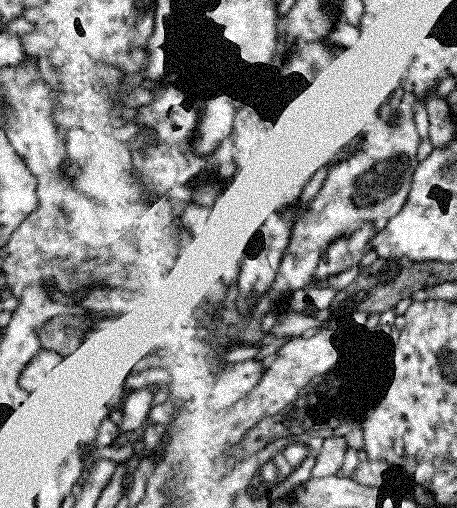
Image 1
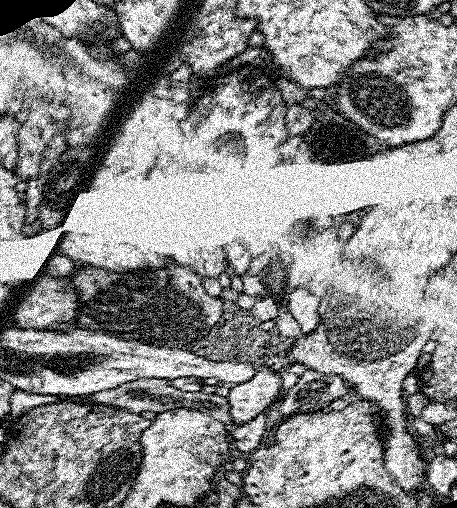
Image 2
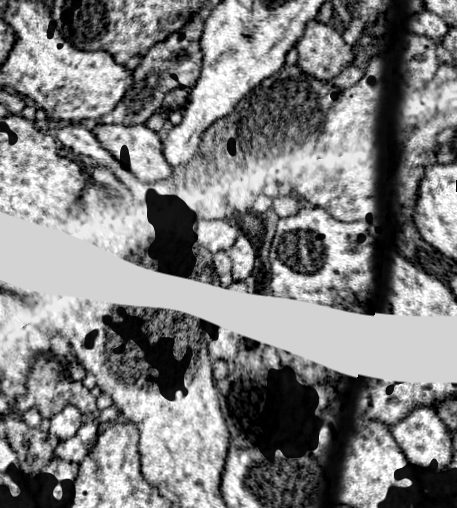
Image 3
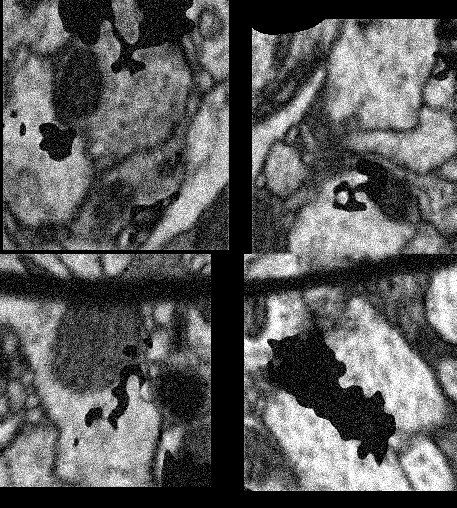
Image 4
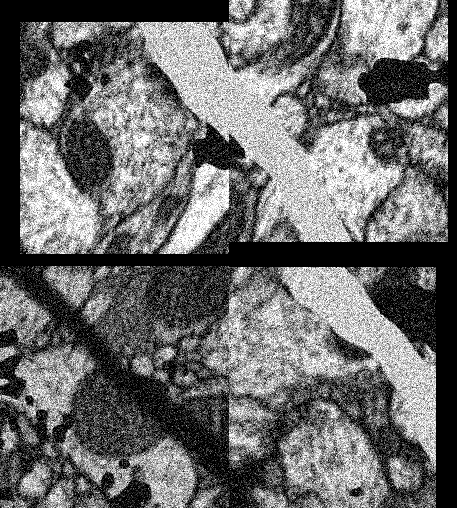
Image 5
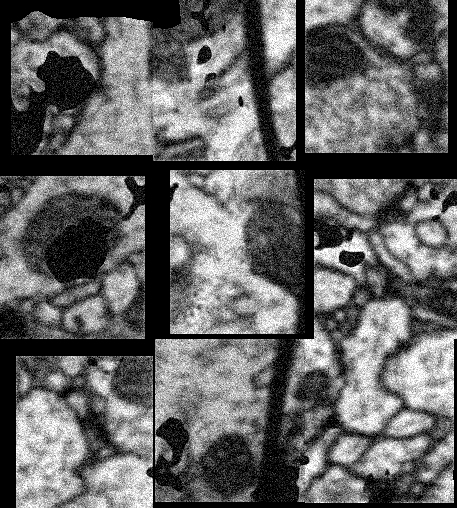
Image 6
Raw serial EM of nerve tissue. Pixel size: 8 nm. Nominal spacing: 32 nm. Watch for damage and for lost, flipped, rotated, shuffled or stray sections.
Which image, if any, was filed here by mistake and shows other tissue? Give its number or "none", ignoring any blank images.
1

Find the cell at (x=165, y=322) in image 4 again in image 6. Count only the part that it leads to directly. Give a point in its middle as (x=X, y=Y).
(x=90, y=316)

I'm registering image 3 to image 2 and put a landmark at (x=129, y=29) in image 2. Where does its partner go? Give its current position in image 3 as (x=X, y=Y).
(x=456, y=172)

